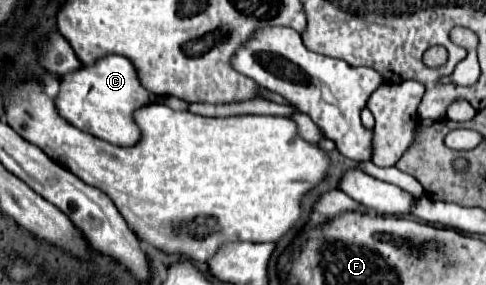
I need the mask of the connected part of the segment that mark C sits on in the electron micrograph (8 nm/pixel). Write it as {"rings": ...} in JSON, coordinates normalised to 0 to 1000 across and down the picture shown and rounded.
{"rings":[[[220,193],[191,228],[175,228],[150,263],[126,277],[126,319],[117,333],[117,389],[167,460],[224,495],[249,516],[274,516],[290,495],[290,453],[282,446],[274,396],[319,354],[319,333],[302,319],[286,277],[286,256],[261,200]]]}

